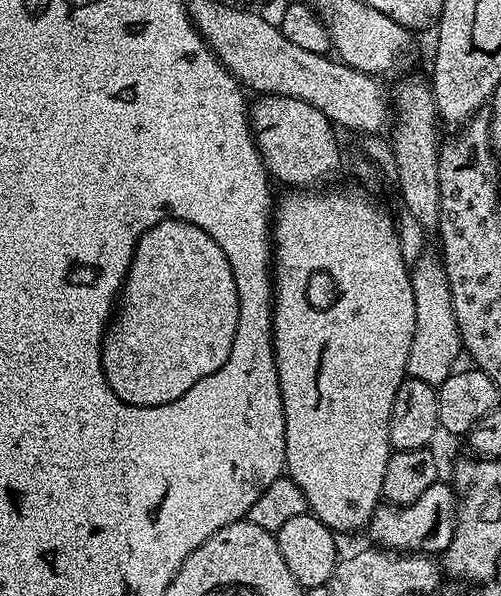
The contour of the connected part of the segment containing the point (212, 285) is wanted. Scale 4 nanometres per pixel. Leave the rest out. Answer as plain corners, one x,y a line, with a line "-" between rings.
163,220
138,240
116,312
104,333
102,370
106,382
126,404
142,408
168,405
225,364
232,352
239,318
236,279
221,246
192,223

